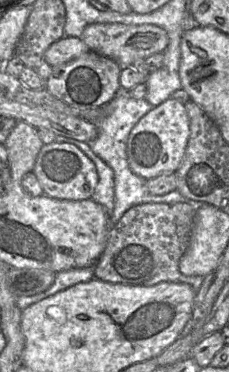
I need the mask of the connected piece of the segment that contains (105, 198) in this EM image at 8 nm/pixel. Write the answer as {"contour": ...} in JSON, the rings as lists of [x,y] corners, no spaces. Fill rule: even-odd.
{"contour":[[[56,136],[55,142],[77,146],[95,164],[98,184],[91,199],[104,207],[110,219],[114,209],[114,172],[111,167],[98,157],[86,142],[64,136]]]}

